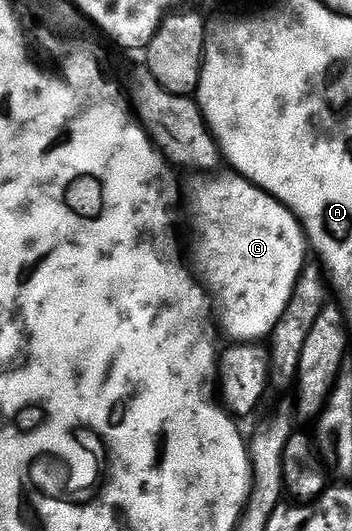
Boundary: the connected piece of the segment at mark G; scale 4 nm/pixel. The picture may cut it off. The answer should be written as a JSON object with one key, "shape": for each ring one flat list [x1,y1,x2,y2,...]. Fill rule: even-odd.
{"shape":[[238,175,219,176,212,176,207,189,201,190,195,197,199,225,203,228,199,233,199,263,203,267,202,276,205,279,207,276,212,285,210,288,223,293,223,325,232,337,230,340,235,343,255,343,270,338,281,315,285,315,285,307,289,307,297,279,308,260,309,242,299,220,275,197,270,197,252,181]]}

